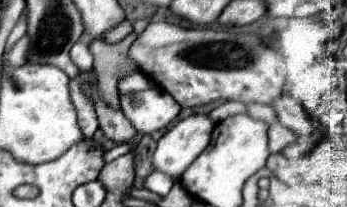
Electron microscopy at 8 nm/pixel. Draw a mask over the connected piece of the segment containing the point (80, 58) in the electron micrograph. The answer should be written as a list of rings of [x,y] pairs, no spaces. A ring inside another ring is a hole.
[[[78,41],[78,43],[70,49],[70,59],[72,59],[72,63],[74,63],[80,71],[90,71],[90,69],[92,69],[94,57],[92,57],[92,53],[90,53],[90,49],[88,49],[88,45],[86,45],[84,41]]]

